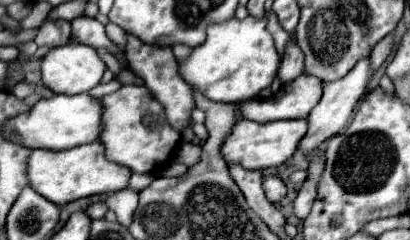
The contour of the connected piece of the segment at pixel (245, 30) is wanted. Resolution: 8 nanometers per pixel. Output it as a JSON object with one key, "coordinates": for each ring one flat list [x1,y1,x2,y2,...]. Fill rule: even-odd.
{"coordinates":[[248,16,244,20,232,18,222,24,208,26,208,38,202,46,180,62,184,80,196,86,212,102,246,102,254,100,264,88,272,84,280,68,280,54,274,38,266,28,266,18]]}

